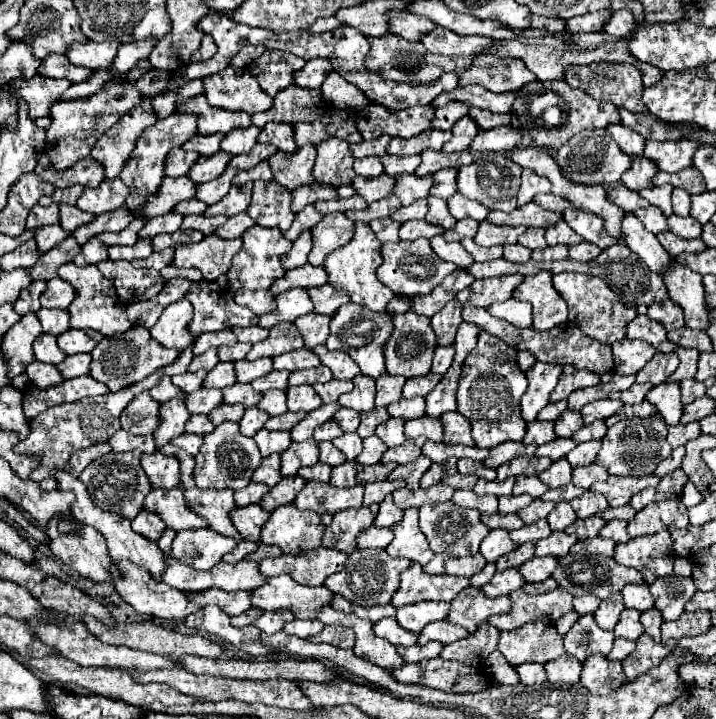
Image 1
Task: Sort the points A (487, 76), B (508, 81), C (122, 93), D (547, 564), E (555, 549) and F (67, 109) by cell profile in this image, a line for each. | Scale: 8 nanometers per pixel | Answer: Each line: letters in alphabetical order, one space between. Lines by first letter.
A B
C F
D
E

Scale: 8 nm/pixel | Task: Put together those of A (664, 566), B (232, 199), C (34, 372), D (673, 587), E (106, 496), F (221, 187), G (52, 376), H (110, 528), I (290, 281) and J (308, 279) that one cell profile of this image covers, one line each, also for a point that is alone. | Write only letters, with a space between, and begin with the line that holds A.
A
B
C G
D
E
F
H
I J

